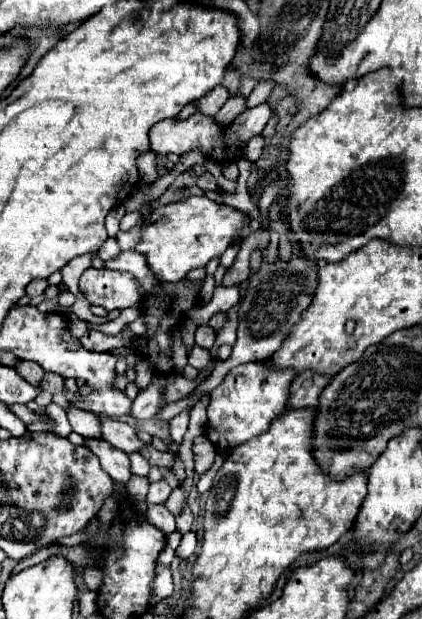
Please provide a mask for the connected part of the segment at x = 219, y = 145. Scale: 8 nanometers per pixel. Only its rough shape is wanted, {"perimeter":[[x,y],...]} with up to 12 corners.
{"perimeter":[[195,112],[151,128],[151,150],[225,164],[225,128]]}

